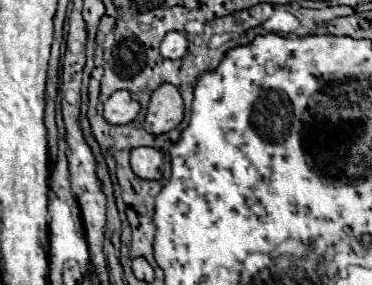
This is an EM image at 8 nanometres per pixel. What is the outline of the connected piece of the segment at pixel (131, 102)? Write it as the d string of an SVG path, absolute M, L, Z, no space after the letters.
M116 91L104 103L104 119L114 125L130 123L140 111L140 103L126 91Z

